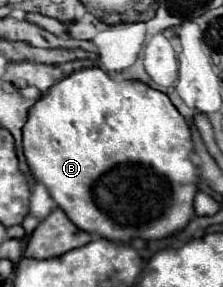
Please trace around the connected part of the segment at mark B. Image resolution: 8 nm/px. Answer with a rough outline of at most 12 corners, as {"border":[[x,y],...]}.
{"border":[[71,73],[31,107],[33,177],[123,245],[191,221],[165,93]]}

